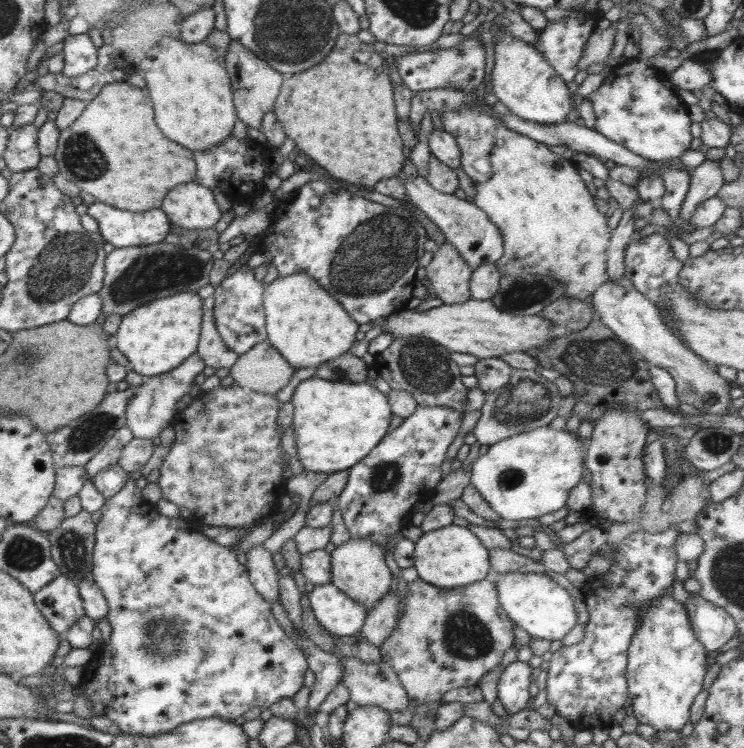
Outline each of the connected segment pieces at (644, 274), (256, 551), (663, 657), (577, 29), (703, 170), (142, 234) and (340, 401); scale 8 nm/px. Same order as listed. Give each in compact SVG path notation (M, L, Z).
M634 235L626 244L624 262L624 276L638 292L649 296L666 283L676 282L682 268L669 243L655 235Z
M259 545L250 548L247 558L247 574L258 595L270 604L279 602L278 571L274 567L273 556Z
M670 594L662 596L650 606L641 610L638 630L630 640L627 657L628 696L632 700L634 717L642 724L649 724L656 731L681 730L690 720L690 706L694 698L702 692L702 682L708 665L708 652L697 639L690 624L687 608L673 600Z
M574 9L576 14L549 21L548 28L539 32L538 42L534 42L534 49L542 52L550 67L566 83L574 81L578 74L578 62L582 57L584 45L594 33L596 18L588 16L583 9Z
M704 159L700 167L691 170L692 182L682 203L681 219L692 224L692 215L705 200L716 196L725 181L719 161Z
M96 201L87 206L86 212L96 219L99 226L98 232L104 237L104 240L115 248L141 247L162 242L172 226L166 213L160 208L152 208L146 212L130 212Z
M314 375L298 384L289 401L294 406L291 427L296 436L298 458L312 472L335 473L353 467L386 436L393 416L387 395L366 382L330 381Z

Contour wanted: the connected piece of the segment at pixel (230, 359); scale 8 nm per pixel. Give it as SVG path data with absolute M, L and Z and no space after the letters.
M213 296L203 300L203 317L201 331L197 346L197 355L207 368L207 372L213 372L219 368L230 368L239 357L222 342L220 333L214 320Z

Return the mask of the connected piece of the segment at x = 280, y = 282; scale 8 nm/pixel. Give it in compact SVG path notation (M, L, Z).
M292 274L276 277L263 289L263 306L265 311L265 329L267 341L280 352L295 370L319 366L332 360L352 348L359 324L350 318L342 307L341 298L335 299L326 289L322 288L307 274Z

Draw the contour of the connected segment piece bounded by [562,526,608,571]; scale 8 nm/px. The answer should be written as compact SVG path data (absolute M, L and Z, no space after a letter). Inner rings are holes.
M595 526L563 546L564 557L570 567L582 571L588 561L599 552L603 544L608 544L608 531Z

